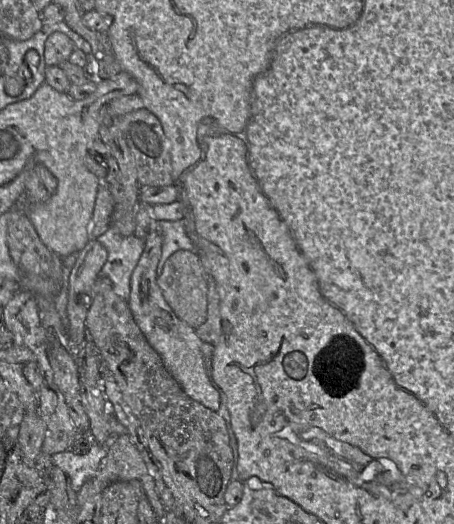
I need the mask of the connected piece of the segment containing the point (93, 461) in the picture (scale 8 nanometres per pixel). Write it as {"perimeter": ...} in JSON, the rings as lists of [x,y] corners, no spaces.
{"perimeter":[[[92,439],[85,454],[67,450],[52,455],[52,461],[69,476],[73,489],[77,491],[95,475],[107,453],[108,446],[100,445]]]}

